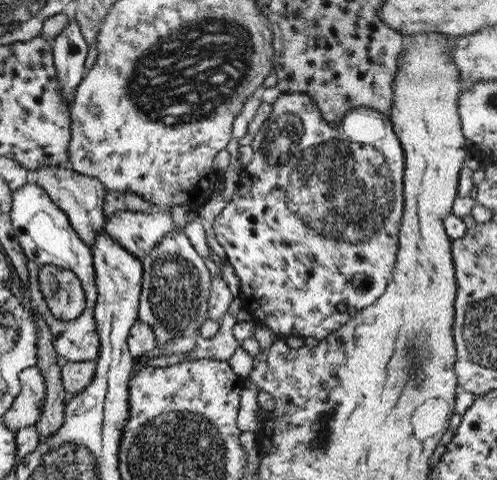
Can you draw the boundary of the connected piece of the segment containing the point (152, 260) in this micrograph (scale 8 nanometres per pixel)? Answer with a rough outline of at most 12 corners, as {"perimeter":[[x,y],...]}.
{"perimeter":[[196,211],[141,261],[137,319],[158,348],[197,333],[211,276],[182,230]]}

